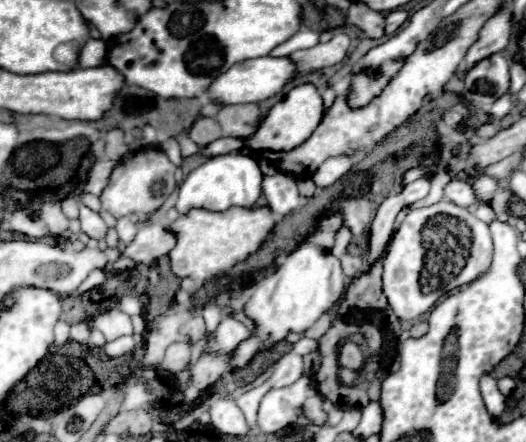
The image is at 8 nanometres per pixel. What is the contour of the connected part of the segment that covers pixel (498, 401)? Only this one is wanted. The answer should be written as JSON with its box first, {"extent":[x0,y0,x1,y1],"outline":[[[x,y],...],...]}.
{"extent":[480,375,506,417],"outline":[[[484,375],[482,383],[480,383],[480,391],[482,391],[482,397],[484,397],[484,403],[486,403],[486,409],[492,417],[500,417],[500,413],[504,411],[506,407],[506,397],[498,391],[496,387],[496,381],[490,377],[490,375]]]}

